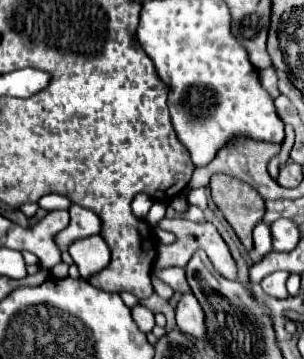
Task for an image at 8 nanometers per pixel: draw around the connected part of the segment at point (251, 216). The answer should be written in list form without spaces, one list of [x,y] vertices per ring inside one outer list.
[[[215,173],[211,177],[209,189],[215,205],[235,229],[245,249],[251,251],[253,228],[263,219],[265,213],[265,202],[261,195],[247,183],[223,173]]]

